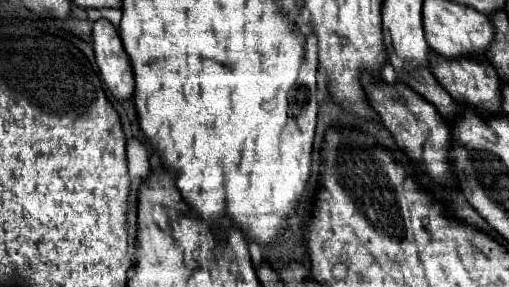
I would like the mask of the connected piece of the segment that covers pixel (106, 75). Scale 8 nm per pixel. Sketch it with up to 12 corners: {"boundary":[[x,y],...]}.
{"boundary":[[99,18],[93,48],[101,78],[117,102],[135,80],[117,28]]}

